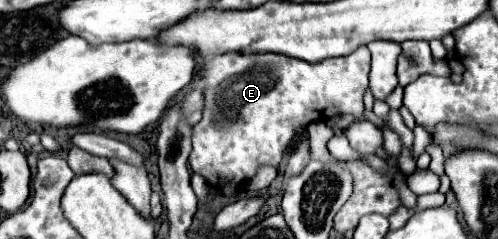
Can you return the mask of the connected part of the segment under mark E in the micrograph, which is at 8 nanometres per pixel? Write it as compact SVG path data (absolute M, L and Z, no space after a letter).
M366 46L356 48L352 54L342 58L326 58L322 62L304 62L298 58L290 58L284 54L240 54L226 52L214 56L204 64L202 78L206 80L206 106L202 120L194 126L192 144L194 150L190 154L190 166L196 174L204 176L206 182L220 190L224 182L248 182L254 178L256 170L262 164L280 166L284 150L292 142L298 124L306 126L314 120L326 120L336 114L352 114L360 118L364 112L362 96L368 88L368 72L370 72L370 52Z

